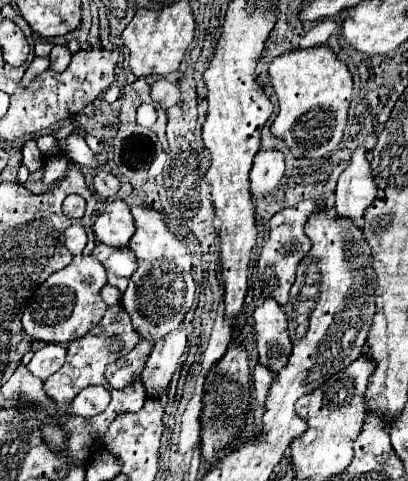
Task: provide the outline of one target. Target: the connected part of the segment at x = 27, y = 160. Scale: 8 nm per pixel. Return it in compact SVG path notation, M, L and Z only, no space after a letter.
M34 140L24 142L24 146L22 146L22 164L30 172L36 172L36 170L40 170L44 166L44 156L40 154L40 150L38 150L38 146L36 146Z

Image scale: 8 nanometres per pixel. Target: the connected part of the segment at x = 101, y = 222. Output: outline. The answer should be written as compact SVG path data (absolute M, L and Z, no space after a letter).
M124 200L112 202L94 222L94 234L100 242L122 248L134 234L134 220Z

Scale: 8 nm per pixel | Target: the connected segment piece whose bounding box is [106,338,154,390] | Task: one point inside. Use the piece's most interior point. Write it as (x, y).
(123, 373)

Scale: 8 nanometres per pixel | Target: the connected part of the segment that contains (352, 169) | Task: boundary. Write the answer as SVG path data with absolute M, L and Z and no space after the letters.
M356 148L350 166L340 174L336 186L334 210L340 218L358 222L362 212L376 198L376 184L370 174L370 160L364 148Z

